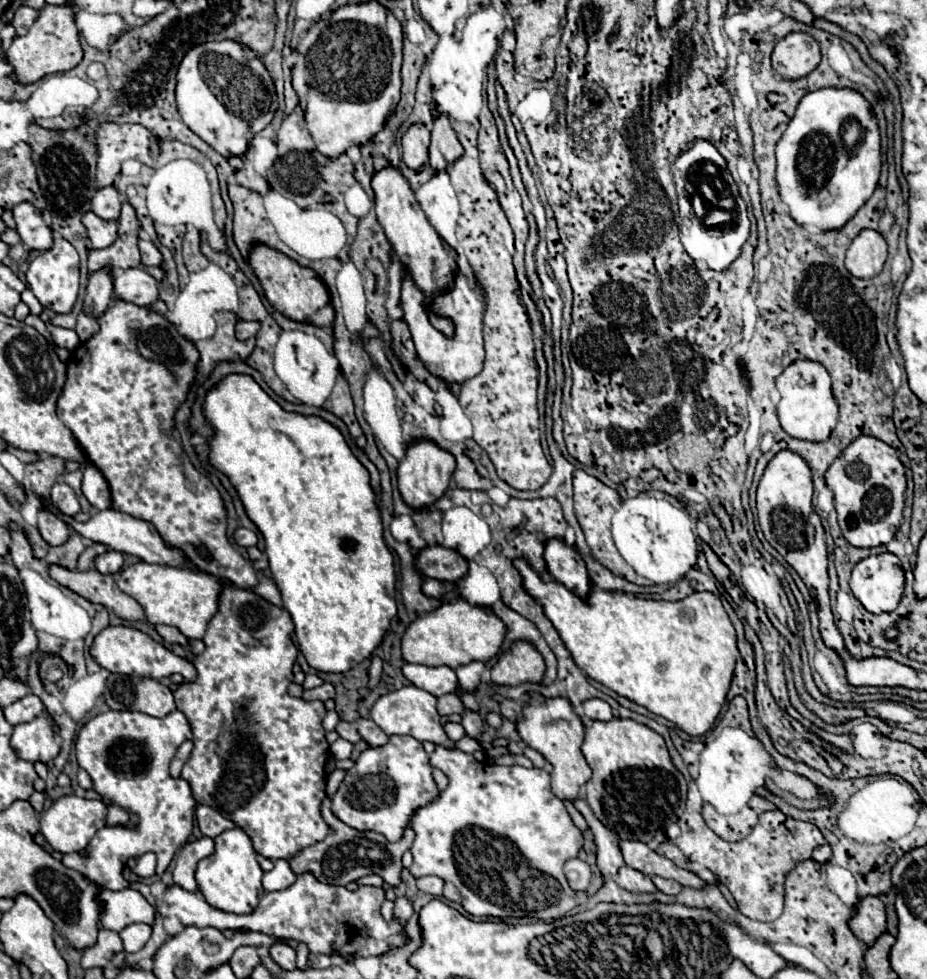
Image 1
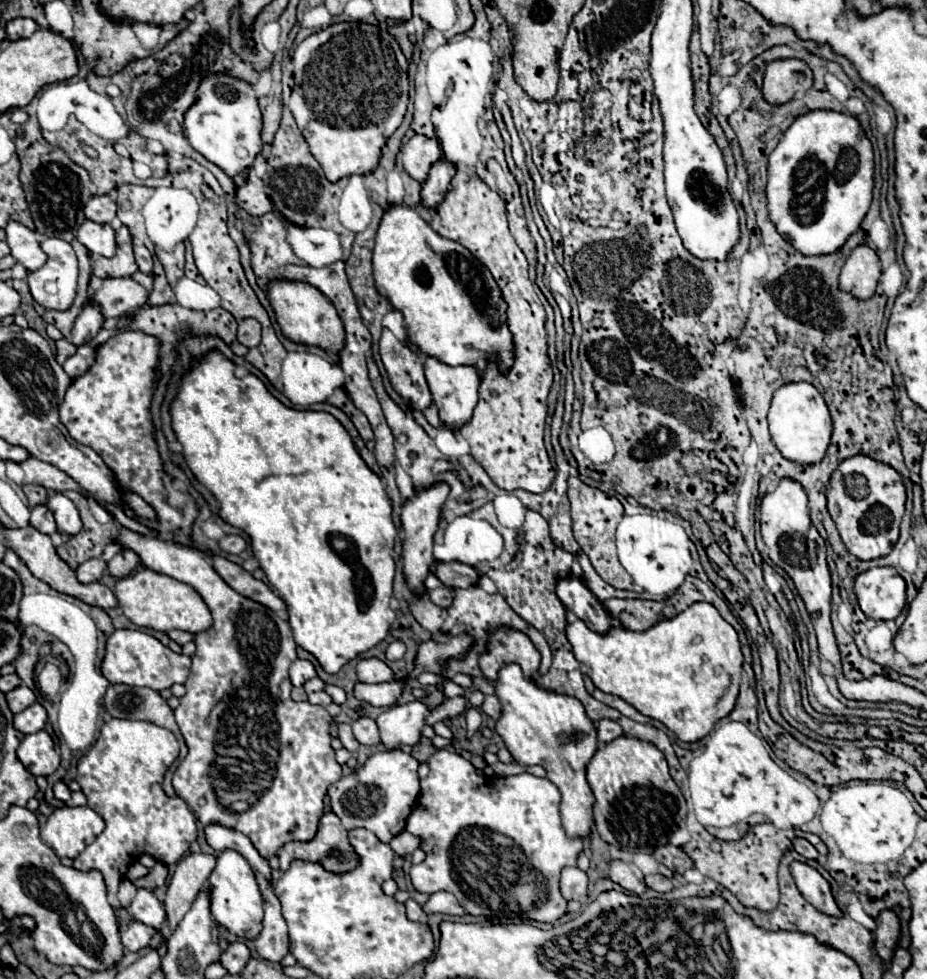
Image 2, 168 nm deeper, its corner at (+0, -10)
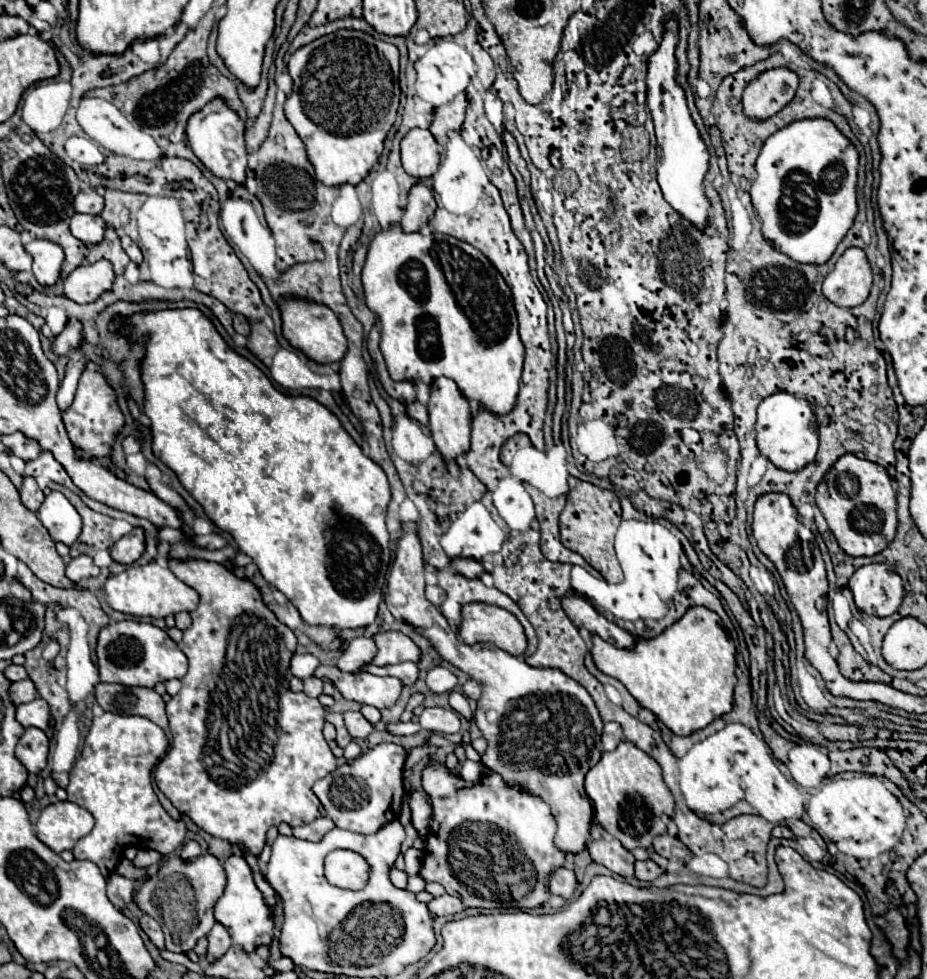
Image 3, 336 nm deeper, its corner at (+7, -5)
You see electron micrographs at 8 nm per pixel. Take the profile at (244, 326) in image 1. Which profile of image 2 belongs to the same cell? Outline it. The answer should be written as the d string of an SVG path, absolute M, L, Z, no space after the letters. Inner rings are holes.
M245 318L239 322L239 332L237 332L237 340L247 346L253 348L261 342L261 324L253 318Z

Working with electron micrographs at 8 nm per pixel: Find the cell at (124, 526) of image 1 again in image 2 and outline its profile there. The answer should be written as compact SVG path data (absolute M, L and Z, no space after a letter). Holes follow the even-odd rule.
M127 528L119 532L117 542L131 548L145 568L195 588L213 614L211 628L195 634L193 642L197 650L191 656L193 666L185 682L187 694L175 710L177 726L189 748L173 774L175 794L185 800L189 810L193 810L193 816L203 826L219 824L229 830L243 832L265 860L277 854L277 850L287 842L307 842L317 834L319 818L325 812L327 788L341 778L341 766L337 764L335 750L331 748L333 718L329 712L323 706L291 700L289 666L297 660L297 644L293 640L291 626L285 618L263 604L237 594L215 572L211 558L197 548L163 542L155 536L141 536Z

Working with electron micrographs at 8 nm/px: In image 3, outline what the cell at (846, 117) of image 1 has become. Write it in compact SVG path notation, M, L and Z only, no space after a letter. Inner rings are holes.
M802 119L770 135L756 159L756 181L752 183L752 203L762 217L764 237L782 253L798 263L826 263L836 251L842 237L854 223L858 151L848 137L830 119Z

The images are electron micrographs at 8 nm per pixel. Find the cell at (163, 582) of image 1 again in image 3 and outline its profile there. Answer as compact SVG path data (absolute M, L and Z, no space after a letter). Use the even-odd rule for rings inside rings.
M152 561L148 565L128 565L122 573L110 575L104 585L106 601L114 611L134 615L134 617L154 617L164 619L180 611L192 613L198 607L198 593L182 583L164 563Z

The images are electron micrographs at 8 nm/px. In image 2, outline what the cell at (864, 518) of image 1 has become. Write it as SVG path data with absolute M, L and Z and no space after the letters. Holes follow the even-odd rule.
M859 454L841 462L833 472L827 510L837 524L843 544L853 556L859 560L881 558L893 550L899 538L899 524L905 512L905 486L897 470Z

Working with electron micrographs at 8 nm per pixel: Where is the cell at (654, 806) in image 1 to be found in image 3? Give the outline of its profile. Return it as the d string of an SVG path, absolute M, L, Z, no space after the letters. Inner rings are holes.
M622 741L614 751L604 751L600 761L586 773L586 781L584 781L584 789L588 793L588 797L592 799L594 805L594 817L596 821L612 835L616 837L624 849L632 851L636 847L648 849L652 845L652 839L658 835L666 833L666 825L668 819L674 815L674 797L670 793L670 789L666 787L664 779L662 779L662 771L660 765L642 749L638 749L634 743L630 741Z

